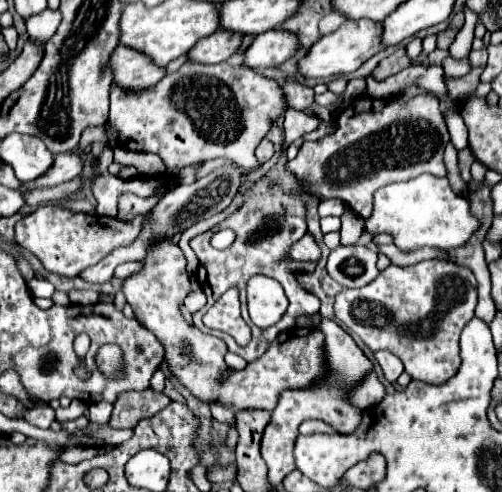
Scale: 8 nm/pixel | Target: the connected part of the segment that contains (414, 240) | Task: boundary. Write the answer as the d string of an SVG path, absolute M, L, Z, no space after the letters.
M422 174L422 176L416 176L412 180L404 180L404 182L394 182L394 184L388 184L384 188L376 190L374 192L374 210L372 210L370 218L364 220L364 230L373 236L387 232L394 238L394 244L402 250L425 246L442 248L442 250L460 248L472 238L472 234L478 228L480 228L480 222L470 212L470 202L464 196L454 194L446 178L436 178L430 174Z

